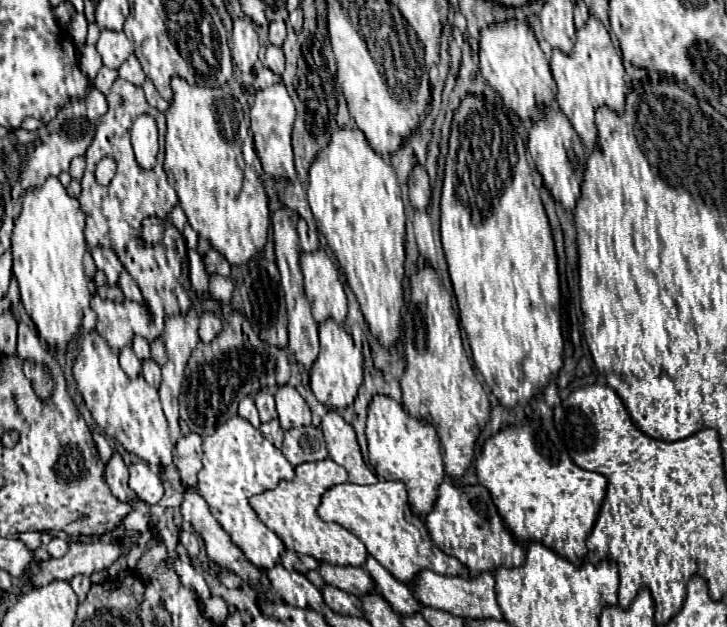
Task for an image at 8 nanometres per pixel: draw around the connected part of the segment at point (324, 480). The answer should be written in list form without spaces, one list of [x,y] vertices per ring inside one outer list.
[[[325,458],[319,462],[305,462],[295,468],[293,480],[281,480],[281,484],[277,484],[277,488],[251,496],[249,504],[257,512],[259,520],[267,528],[271,528],[283,540],[283,544],[287,548],[291,548],[299,554],[313,556],[319,562],[325,560],[325,562],[337,564],[337,566],[345,566],[345,564],[363,566],[365,558],[367,558],[365,544],[355,534],[345,530],[343,526],[323,522],[315,510],[321,502],[321,496],[331,486],[343,484],[343,482],[347,482],[347,472],[343,466],[335,464],[331,458]]]

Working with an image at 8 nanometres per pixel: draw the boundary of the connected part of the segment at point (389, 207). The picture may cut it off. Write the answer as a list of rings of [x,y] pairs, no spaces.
[[[341,130],[341,132],[335,132],[331,134],[331,140],[327,144],[327,148],[315,158],[315,162],[311,164],[311,170],[309,170],[309,188],[307,188],[307,196],[309,196],[309,206],[313,210],[313,216],[315,216],[315,222],[317,222],[317,228],[319,232],[327,238],[327,244],[329,248],[333,250],[341,270],[345,272],[345,278],[347,278],[347,284],[349,288],[353,290],[357,302],[359,302],[359,310],[371,330],[371,334],[381,342],[381,346],[385,348],[395,348],[395,344],[399,342],[401,338],[401,308],[403,308],[403,276],[405,276],[405,210],[403,210],[403,200],[401,200],[401,190],[399,190],[399,182],[397,182],[397,176],[391,168],[391,164],[379,156],[377,152],[373,152],[373,148],[367,144],[365,140],[365,134],[359,132],[359,130]]]

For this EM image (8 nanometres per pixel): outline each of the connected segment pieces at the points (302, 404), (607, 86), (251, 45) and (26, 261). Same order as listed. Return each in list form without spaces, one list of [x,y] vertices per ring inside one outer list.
[[[285,384],[275,394],[279,422],[283,430],[291,430],[297,426],[309,426],[311,424],[311,410],[303,396],[297,392],[297,388]]]
[[[589,18],[587,24],[577,30],[577,42],[573,54],[567,56],[561,50],[553,50],[551,58],[551,72],[557,84],[555,102],[559,104],[561,112],[573,124],[575,132],[579,134],[583,146],[587,150],[597,150],[597,126],[595,126],[595,110],[599,106],[613,108],[613,112],[621,114],[625,110],[625,96],[629,92],[625,82],[625,68],[621,56],[613,48],[611,36],[605,26],[597,18]]]
[[[248,19],[233,21],[233,34],[231,34],[231,56],[235,66],[243,74],[251,74],[259,54],[259,34],[255,24]]]
[[[49,177],[45,184],[37,190],[27,192],[23,200],[23,210],[19,218],[15,220],[13,236],[11,236],[11,250],[13,250],[13,274],[19,282],[20,300],[27,316],[33,320],[39,338],[45,340],[55,350],[65,350],[67,344],[79,334],[81,320],[83,320],[83,308],[89,306],[91,294],[89,294],[89,280],[83,272],[83,254],[87,250],[85,236],[85,214],[79,208],[79,202],[71,196],[67,196],[65,188],[57,177]]]

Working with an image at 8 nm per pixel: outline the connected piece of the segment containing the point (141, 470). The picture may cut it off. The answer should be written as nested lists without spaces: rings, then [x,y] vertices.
[[[145,462],[129,464],[129,486],[139,494],[141,500],[147,504],[157,504],[163,498],[163,484],[161,478],[149,470]]]

